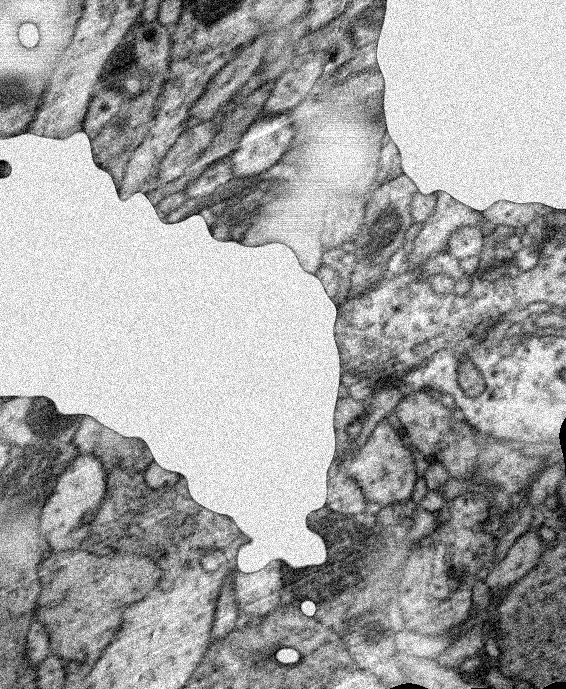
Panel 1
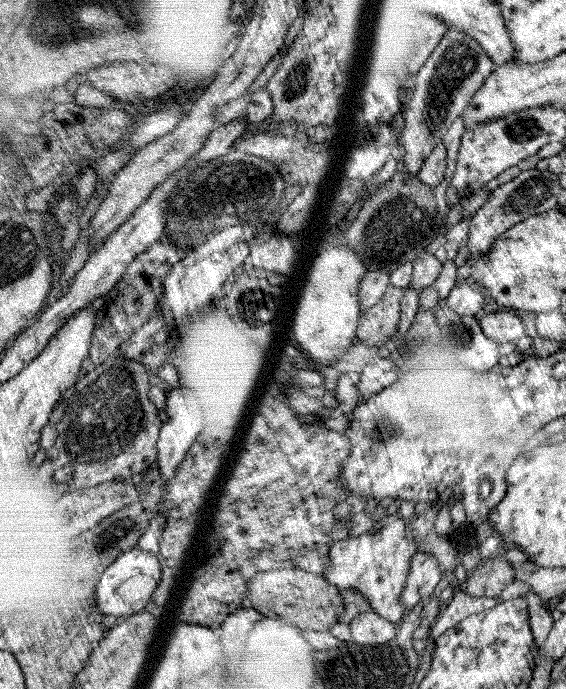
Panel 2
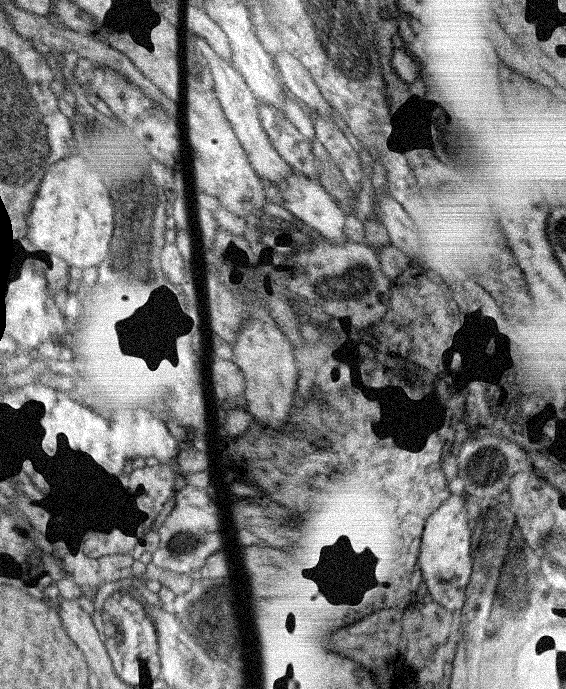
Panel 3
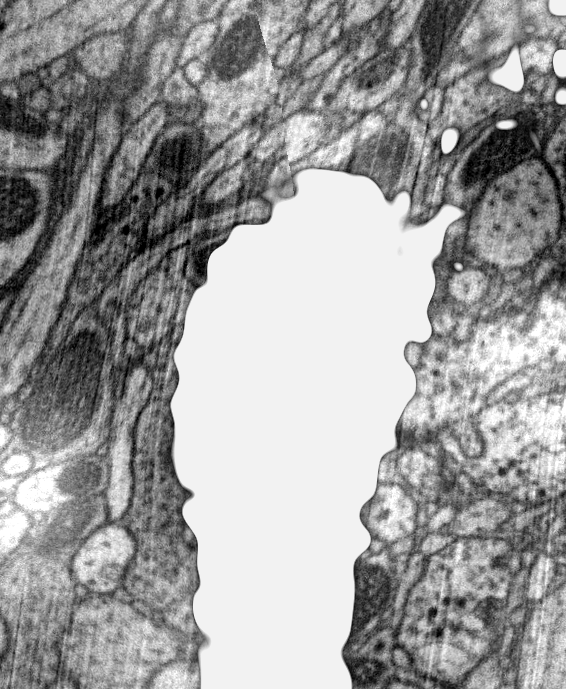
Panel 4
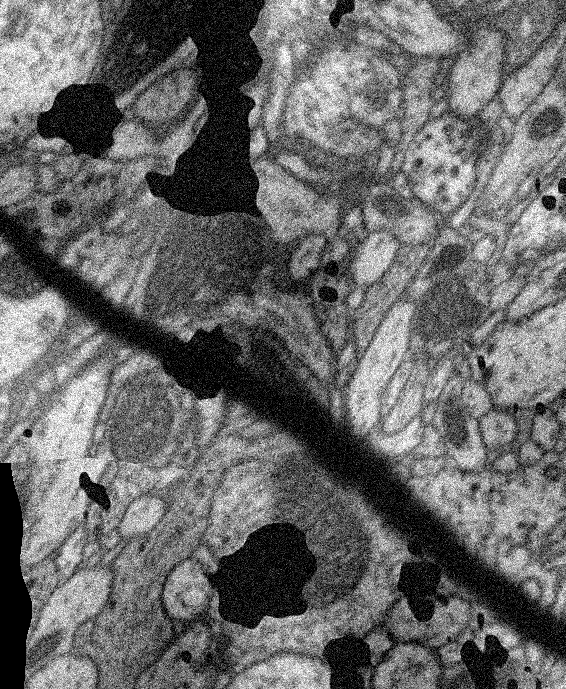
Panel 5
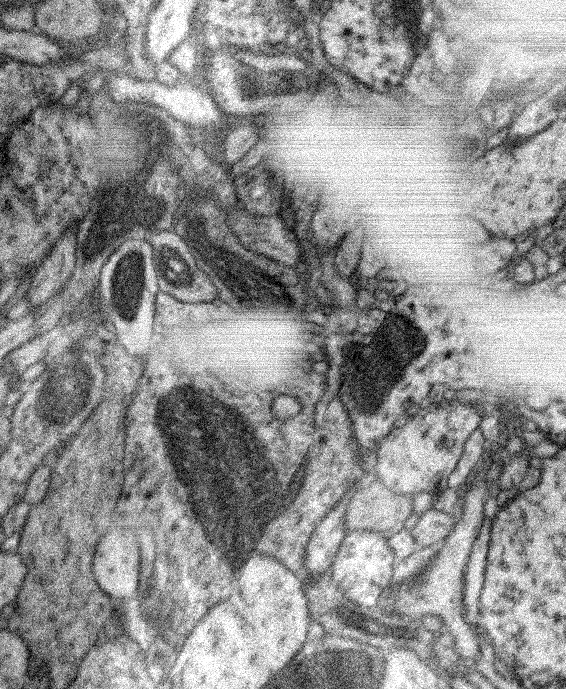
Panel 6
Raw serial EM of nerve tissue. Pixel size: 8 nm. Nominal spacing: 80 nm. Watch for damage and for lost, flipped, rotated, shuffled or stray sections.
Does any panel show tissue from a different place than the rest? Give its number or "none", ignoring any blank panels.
none

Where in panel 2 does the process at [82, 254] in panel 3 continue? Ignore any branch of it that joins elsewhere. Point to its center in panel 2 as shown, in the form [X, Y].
[542, 256]

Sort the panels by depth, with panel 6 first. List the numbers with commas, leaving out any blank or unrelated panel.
6, 5, 2, 4, 1, 3

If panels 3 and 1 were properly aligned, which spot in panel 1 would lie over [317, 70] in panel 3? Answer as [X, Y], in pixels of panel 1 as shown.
[250, 23]

